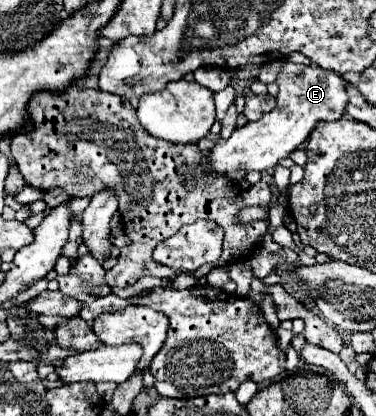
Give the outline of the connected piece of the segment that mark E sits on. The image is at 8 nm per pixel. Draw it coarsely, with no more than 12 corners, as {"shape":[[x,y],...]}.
{"shape":[[284,62],[276,108],[208,154],[266,170],[348,104],[342,74]]}

